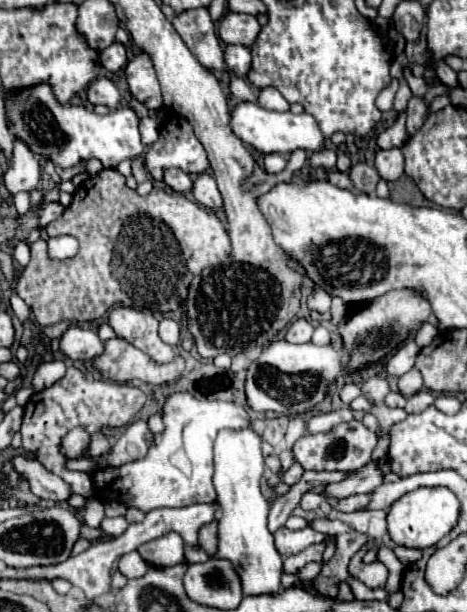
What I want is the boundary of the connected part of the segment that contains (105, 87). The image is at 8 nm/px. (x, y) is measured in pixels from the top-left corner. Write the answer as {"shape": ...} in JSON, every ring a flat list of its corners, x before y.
{"shape":[[99,77,95,79,89,89,87,89,87,99,91,105,107,105,109,109,115,109,119,105,119,89,115,87,115,83,107,77]]}

